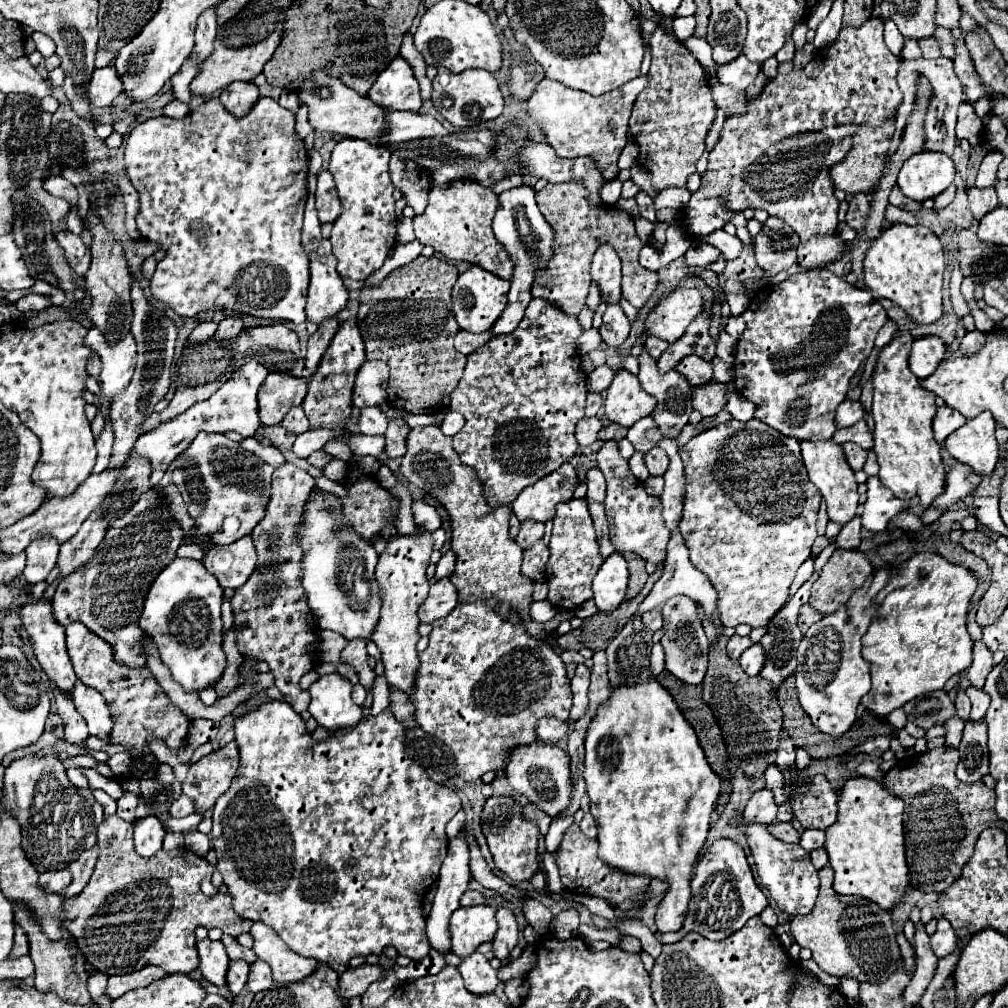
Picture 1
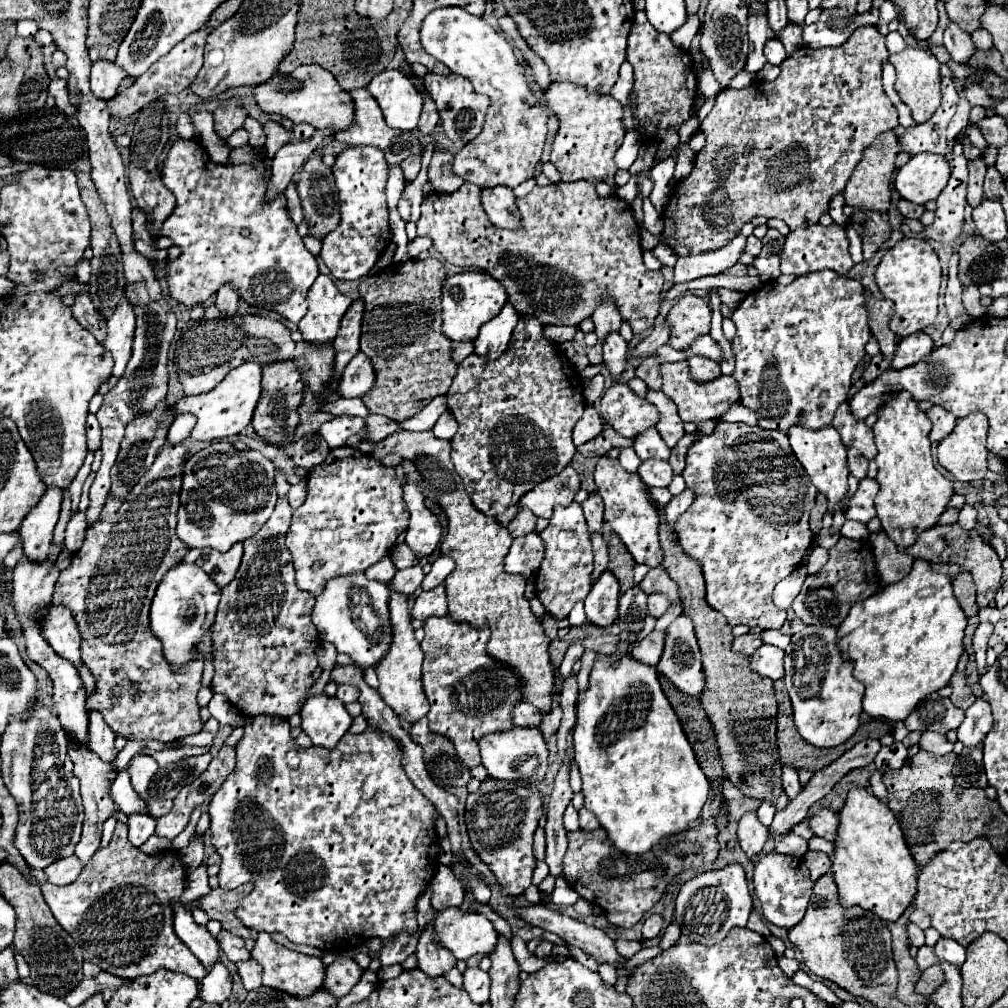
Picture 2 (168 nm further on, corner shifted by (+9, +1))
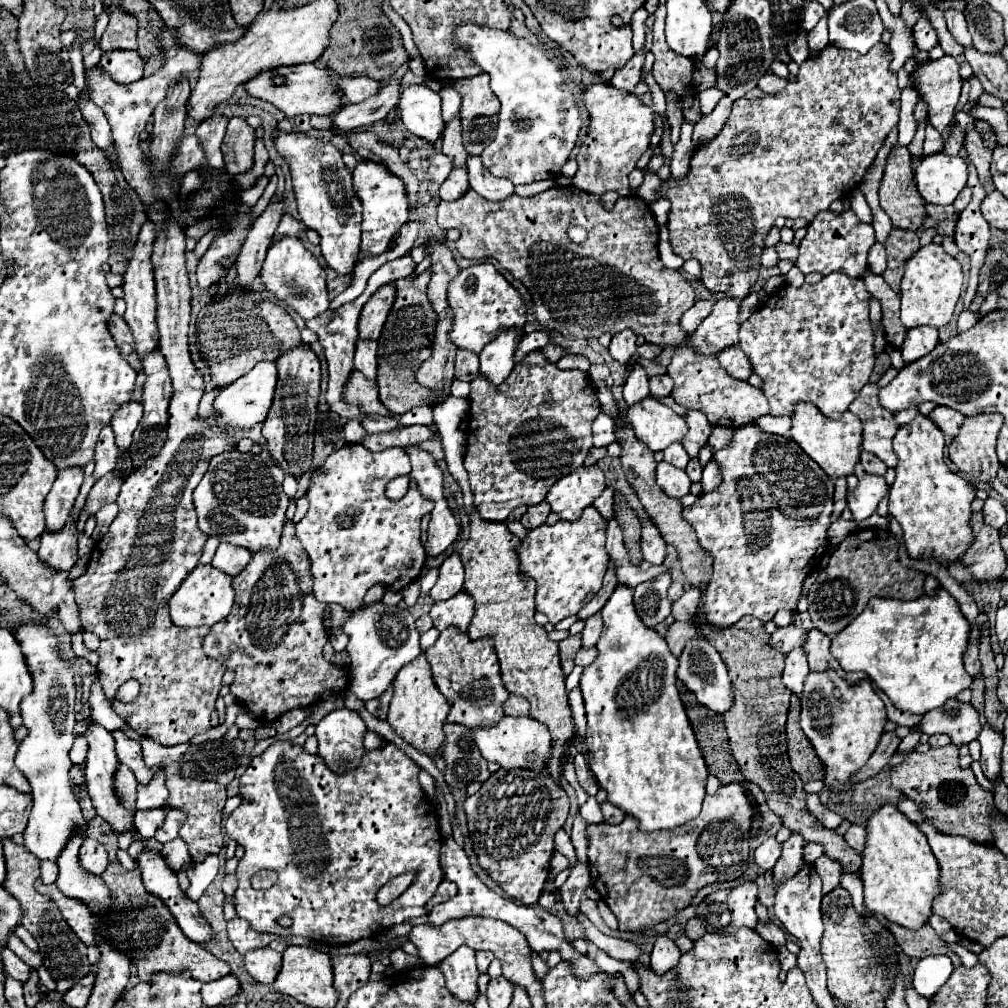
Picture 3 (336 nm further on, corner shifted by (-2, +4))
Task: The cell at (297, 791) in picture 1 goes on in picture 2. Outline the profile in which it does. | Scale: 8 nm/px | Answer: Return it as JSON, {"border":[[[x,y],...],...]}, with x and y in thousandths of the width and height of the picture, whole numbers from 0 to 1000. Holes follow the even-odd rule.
{"border":[[[250,710],[242,718],[242,730],[234,738],[234,762],[232,766],[222,774],[218,784],[210,790],[206,808],[208,808],[208,835],[214,841],[214,845],[220,851],[218,857],[218,881],[232,883],[240,877],[250,875],[250,885],[238,895],[234,901],[234,909],[242,915],[242,919],[252,923],[264,923],[266,927],[282,927],[292,937],[304,937],[313,938],[317,942],[329,942],[335,944],[339,938],[345,938],[345,933],[349,931],[377,931],[377,933],[389,933],[397,927],[413,927],[413,893],[415,889],[425,881],[429,875],[433,863],[435,863],[435,837],[433,837],[433,802],[427,794],[419,790],[419,786],[409,778],[409,774],[401,766],[401,744],[395,734],[391,734],[385,726],[379,726],[377,722],[365,720],[357,728],[343,726],[341,732],[335,736],[333,742],[298,742],[290,728],[288,718],[282,712],[274,710]]]}

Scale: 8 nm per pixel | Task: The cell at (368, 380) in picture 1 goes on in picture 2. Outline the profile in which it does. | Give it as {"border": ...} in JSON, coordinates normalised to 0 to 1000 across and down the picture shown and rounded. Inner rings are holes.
{"border":[[[355,349],[339,369],[337,377],[337,393],[339,395],[359,395],[373,379],[373,369],[367,355]]]}

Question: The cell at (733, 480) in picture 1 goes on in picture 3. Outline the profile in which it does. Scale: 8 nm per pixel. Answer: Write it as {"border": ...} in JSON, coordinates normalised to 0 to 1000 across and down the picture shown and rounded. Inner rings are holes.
{"border":[[[749,420],[729,426],[725,441],[709,447],[707,455],[717,469],[715,481],[695,491],[689,501],[678,505],[678,515],[689,525],[695,545],[707,555],[707,568],[691,612],[707,624],[725,622],[739,610],[761,618],[775,602],[789,604],[797,576],[813,563],[818,551],[820,523],[826,509],[826,475],[785,434],[759,430]]]}

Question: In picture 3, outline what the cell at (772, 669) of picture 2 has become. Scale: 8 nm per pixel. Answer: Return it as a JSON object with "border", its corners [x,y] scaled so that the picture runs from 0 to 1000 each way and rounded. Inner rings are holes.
{"border":[[[799,644],[785,646],[779,654],[779,668],[777,668],[777,678],[783,686],[787,686],[791,691],[797,689],[797,680],[799,672],[803,668],[803,658],[801,658],[801,648]]]}

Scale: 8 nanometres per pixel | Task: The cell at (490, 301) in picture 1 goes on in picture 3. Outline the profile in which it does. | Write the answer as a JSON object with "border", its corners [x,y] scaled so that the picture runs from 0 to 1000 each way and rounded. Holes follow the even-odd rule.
{"border":[[[471,261],[457,267],[455,273],[445,281],[443,299],[449,307],[445,338],[453,346],[463,346],[471,352],[475,352],[483,340],[493,336],[495,330],[503,326],[519,326],[523,320],[523,305],[519,295],[487,261]]]}

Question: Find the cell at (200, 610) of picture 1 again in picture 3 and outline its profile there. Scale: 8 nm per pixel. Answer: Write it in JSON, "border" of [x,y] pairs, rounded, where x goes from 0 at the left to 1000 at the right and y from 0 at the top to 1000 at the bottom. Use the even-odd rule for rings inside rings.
{"border":[[[195,561],[168,596],[170,614],[178,622],[209,622],[211,618],[217,618],[227,610],[231,594],[233,586],[229,582],[229,572],[225,568],[213,564],[211,561]]]}

